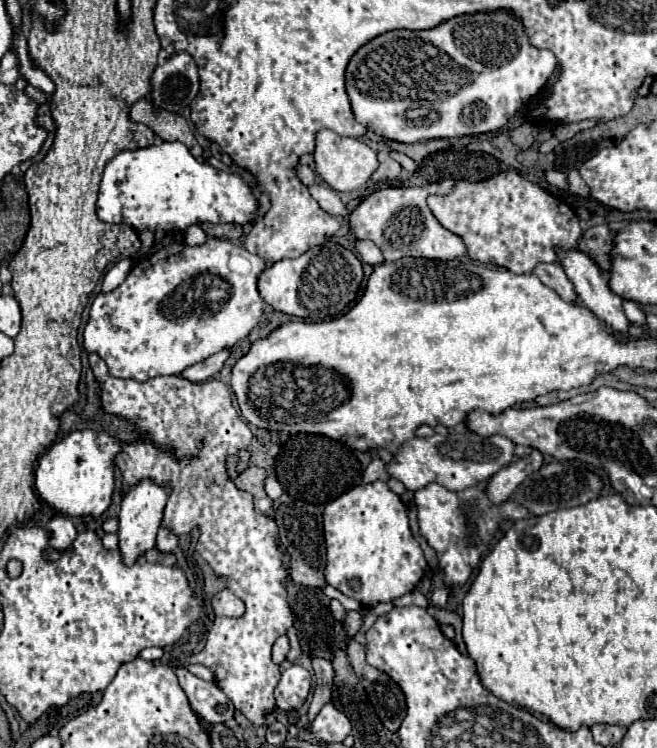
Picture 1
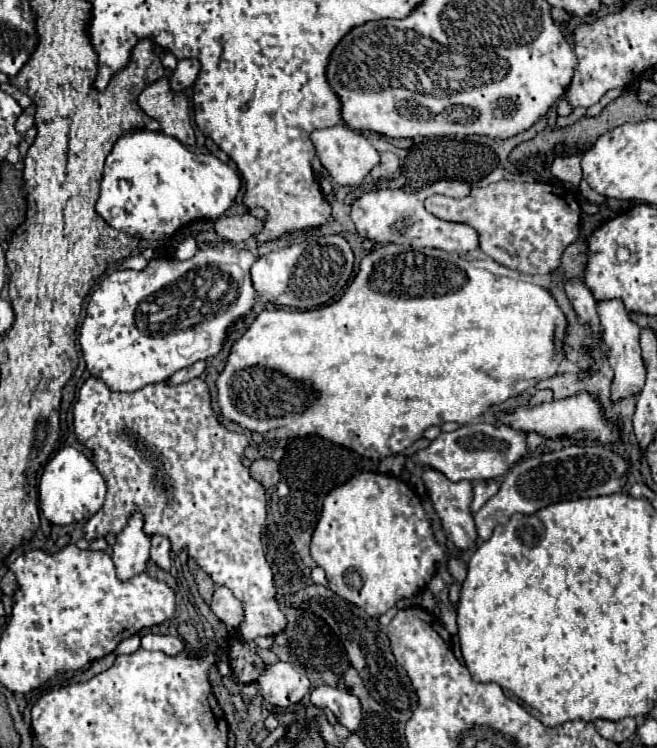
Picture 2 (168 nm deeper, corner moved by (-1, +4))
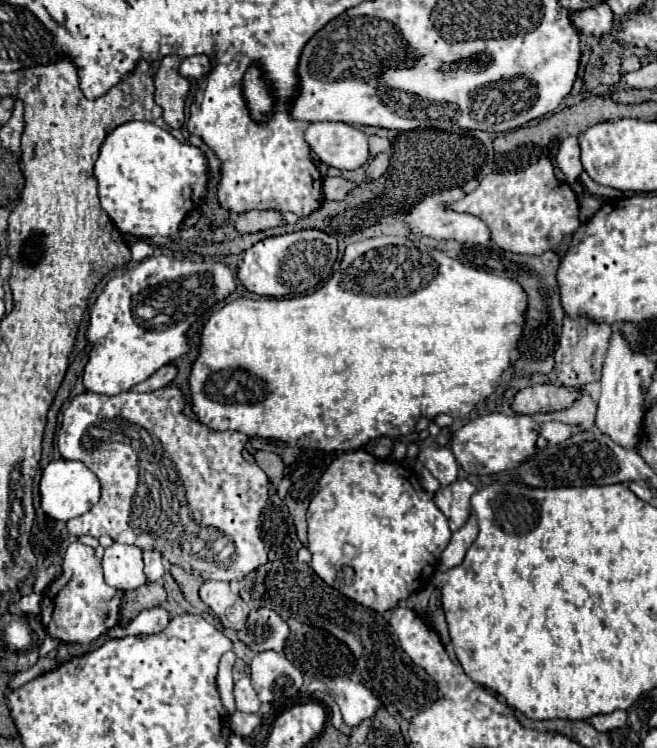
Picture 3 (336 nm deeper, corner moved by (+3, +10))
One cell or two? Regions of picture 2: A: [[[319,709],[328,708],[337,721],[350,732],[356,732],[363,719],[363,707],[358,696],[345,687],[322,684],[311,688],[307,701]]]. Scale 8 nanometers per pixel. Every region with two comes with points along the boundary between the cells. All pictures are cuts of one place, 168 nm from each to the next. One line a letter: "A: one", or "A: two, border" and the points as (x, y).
A: one

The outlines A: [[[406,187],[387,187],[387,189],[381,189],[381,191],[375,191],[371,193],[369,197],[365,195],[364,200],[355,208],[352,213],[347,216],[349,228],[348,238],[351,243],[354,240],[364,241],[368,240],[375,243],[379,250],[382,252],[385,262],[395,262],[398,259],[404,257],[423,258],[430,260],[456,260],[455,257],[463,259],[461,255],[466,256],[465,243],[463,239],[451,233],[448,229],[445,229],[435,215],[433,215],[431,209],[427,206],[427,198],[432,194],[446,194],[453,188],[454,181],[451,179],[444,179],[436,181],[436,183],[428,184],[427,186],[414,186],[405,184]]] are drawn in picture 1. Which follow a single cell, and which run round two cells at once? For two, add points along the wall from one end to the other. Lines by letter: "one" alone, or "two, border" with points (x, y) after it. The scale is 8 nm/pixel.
A: one

